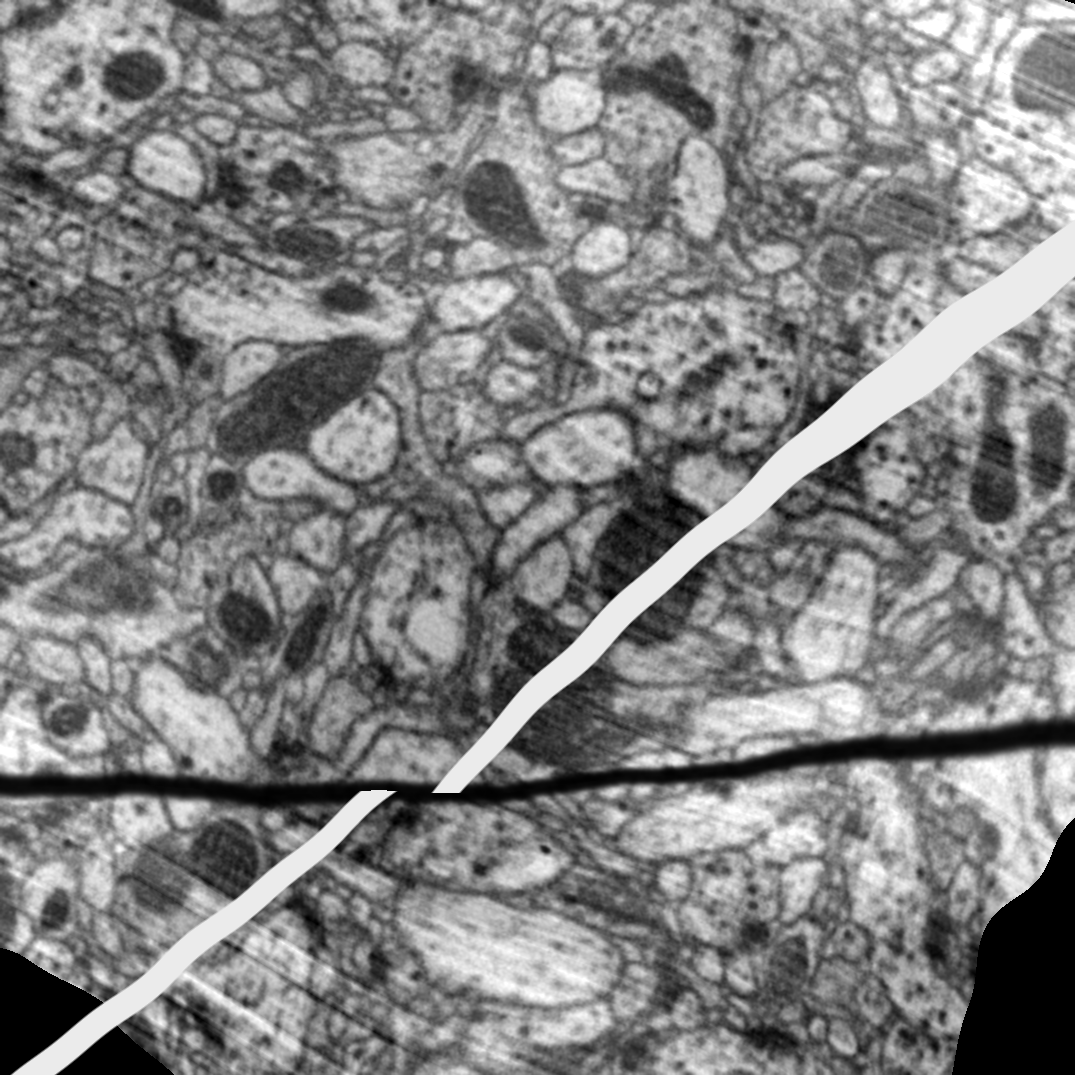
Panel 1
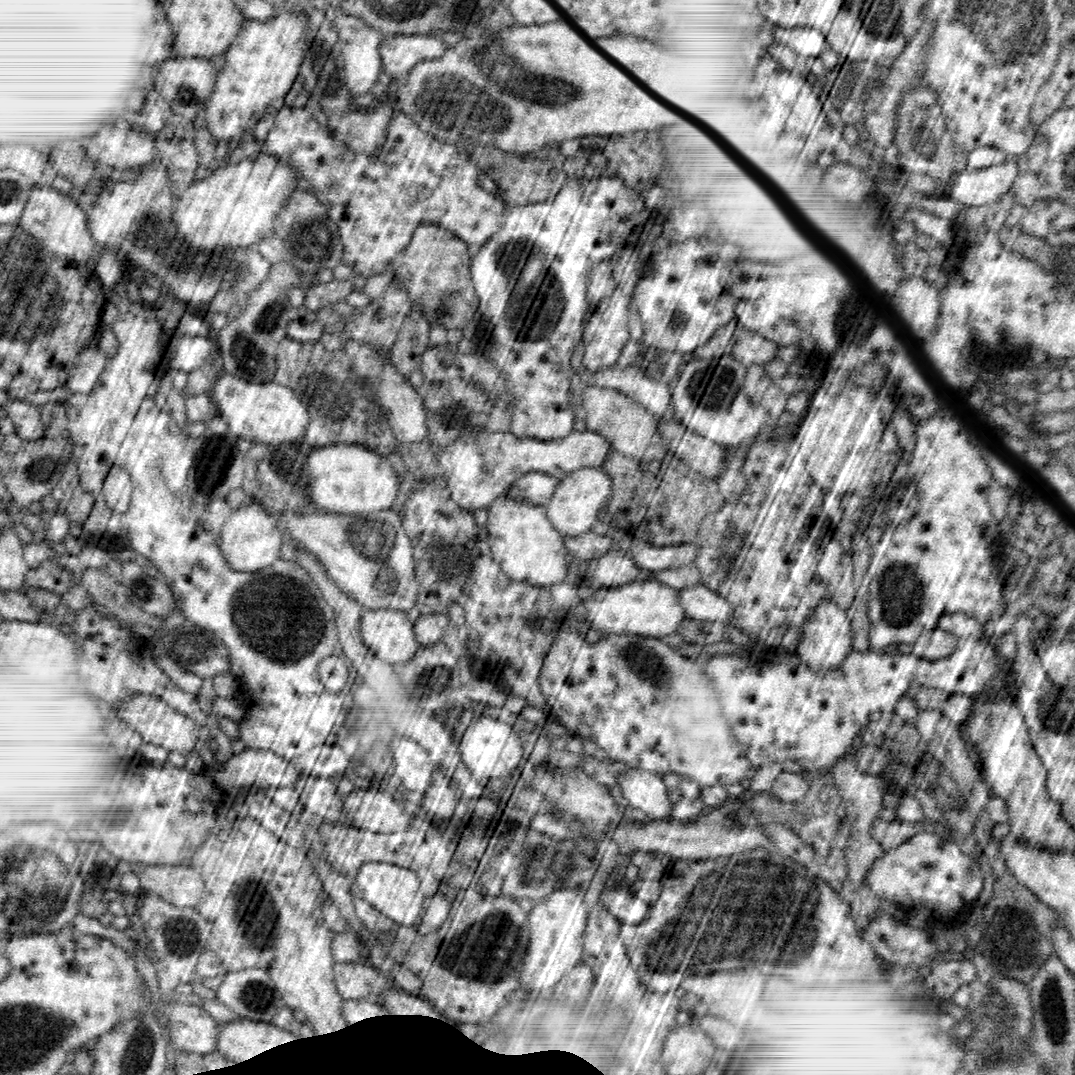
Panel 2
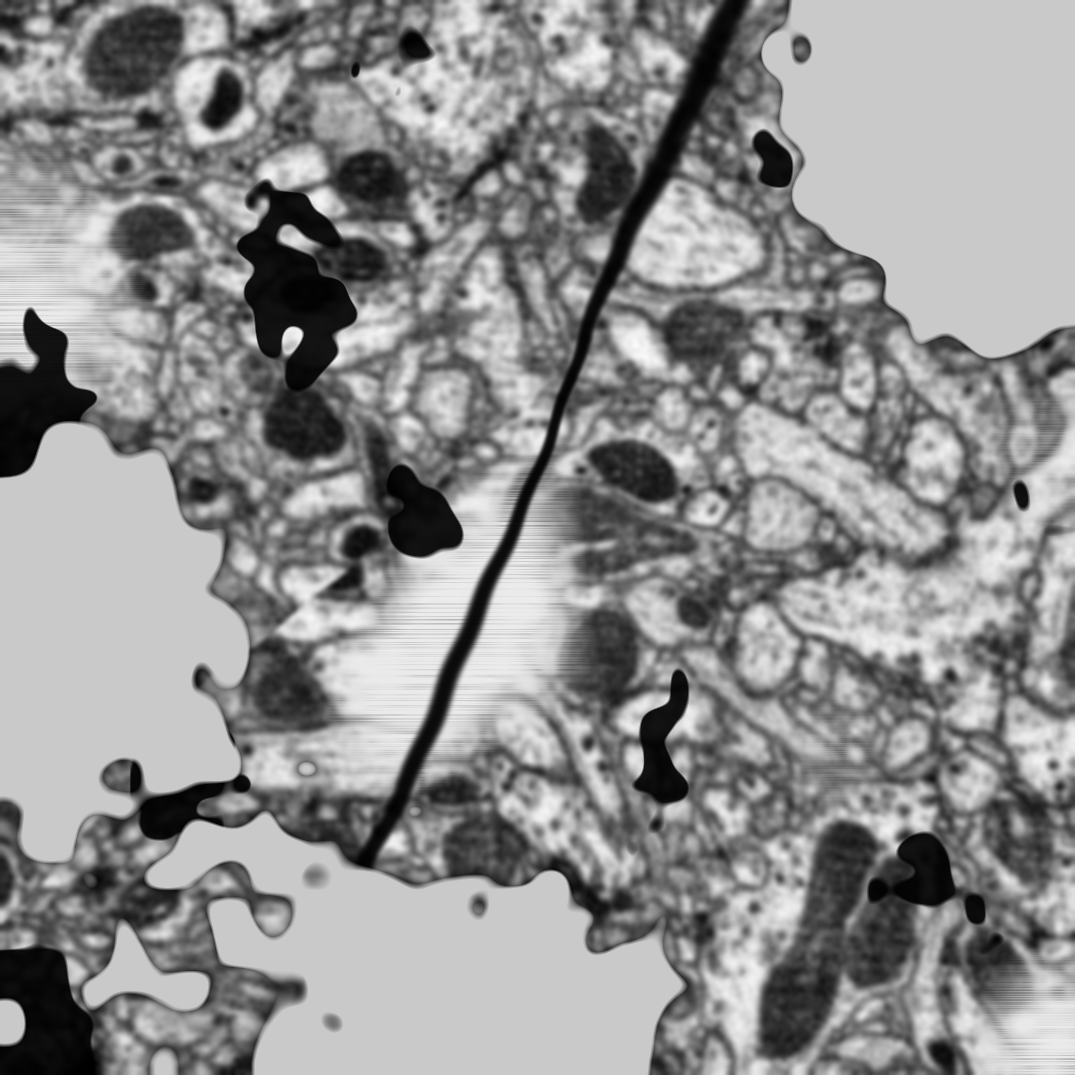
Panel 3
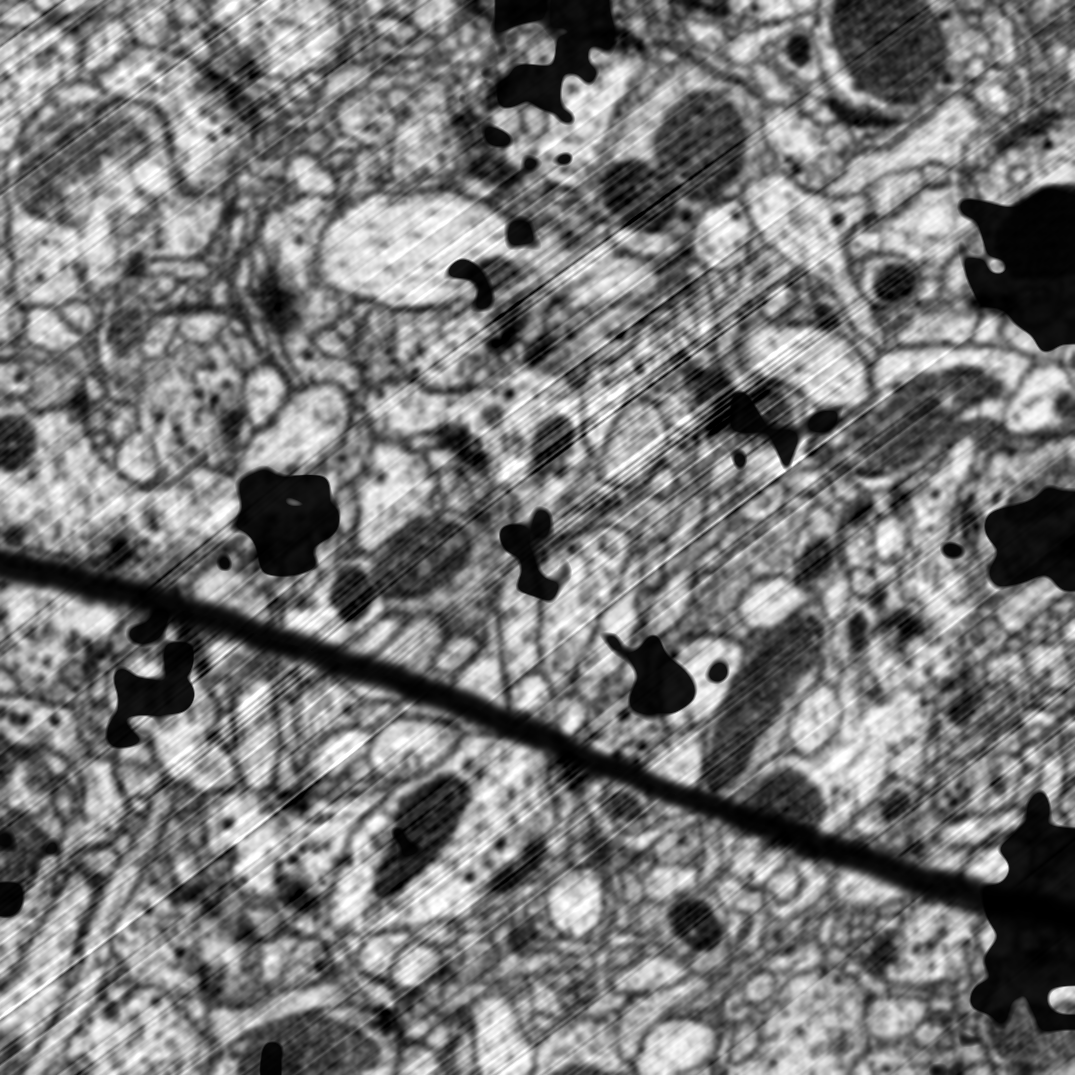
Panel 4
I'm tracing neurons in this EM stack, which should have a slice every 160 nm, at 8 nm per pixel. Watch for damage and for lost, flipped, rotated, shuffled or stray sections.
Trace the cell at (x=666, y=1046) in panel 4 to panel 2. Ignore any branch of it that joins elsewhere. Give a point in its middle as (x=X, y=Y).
(x=393, y=890)

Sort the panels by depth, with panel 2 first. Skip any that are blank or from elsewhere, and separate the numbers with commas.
2, 4, 1, 3

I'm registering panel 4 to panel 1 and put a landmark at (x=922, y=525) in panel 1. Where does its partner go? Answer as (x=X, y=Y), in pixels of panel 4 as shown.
(x=202, y=799)

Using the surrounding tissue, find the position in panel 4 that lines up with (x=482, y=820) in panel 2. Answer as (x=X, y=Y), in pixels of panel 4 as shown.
(x=594, y=971)

